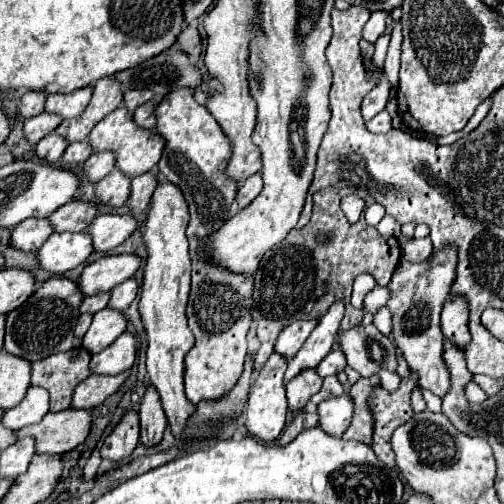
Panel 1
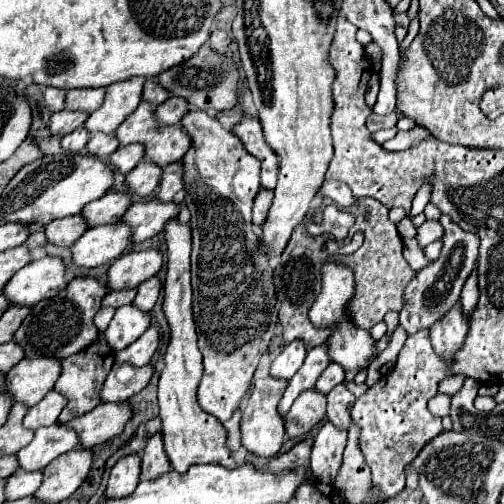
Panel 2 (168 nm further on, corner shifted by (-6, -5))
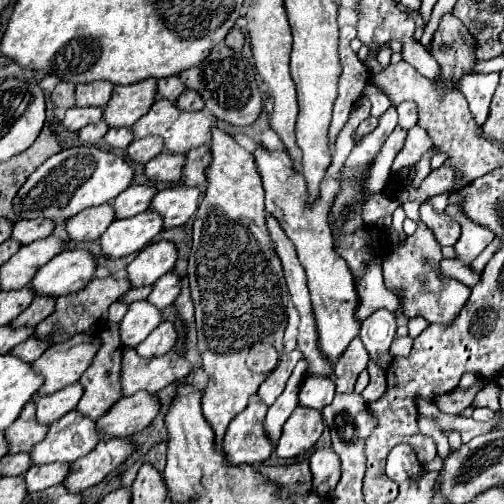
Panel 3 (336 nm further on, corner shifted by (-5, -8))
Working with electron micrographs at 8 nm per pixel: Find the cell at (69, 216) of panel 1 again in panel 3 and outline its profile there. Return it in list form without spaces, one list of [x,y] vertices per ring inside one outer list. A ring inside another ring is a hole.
[[[129,186],[127,190],[123,190],[115,200],[113,200],[113,212],[115,218],[131,218],[141,214],[143,210],[147,210],[151,196],[157,194],[155,186]]]

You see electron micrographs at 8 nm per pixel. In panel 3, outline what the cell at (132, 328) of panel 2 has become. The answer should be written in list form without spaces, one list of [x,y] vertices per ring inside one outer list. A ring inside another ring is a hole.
[[[145,300],[129,304],[127,314],[119,322],[119,334],[123,346],[135,348],[159,326],[159,322],[161,322],[161,312],[153,304],[147,304]]]

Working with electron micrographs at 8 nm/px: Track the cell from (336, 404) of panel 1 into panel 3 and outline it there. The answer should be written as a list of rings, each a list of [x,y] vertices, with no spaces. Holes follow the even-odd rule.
[[[317,448],[309,458],[309,466],[313,472],[313,492],[317,496],[331,496],[341,478],[339,456],[333,448]]]

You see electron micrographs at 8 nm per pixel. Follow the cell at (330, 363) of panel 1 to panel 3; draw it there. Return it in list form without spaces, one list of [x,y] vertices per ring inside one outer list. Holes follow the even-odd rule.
[[[307,376],[299,390],[299,404],[307,408],[321,410],[335,396],[335,380],[333,376]]]

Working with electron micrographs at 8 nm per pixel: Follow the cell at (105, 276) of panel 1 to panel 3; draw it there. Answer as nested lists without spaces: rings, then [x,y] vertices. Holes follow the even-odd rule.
[[[155,242],[145,246],[127,266],[127,280],[131,288],[151,286],[157,278],[167,274],[177,260],[175,246],[171,242]]]

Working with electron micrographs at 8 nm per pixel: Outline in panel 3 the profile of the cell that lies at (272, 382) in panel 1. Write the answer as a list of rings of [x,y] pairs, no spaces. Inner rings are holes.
[[[251,398],[247,408],[231,420],[223,440],[223,452],[231,464],[259,464],[273,454],[275,446],[263,428],[267,408],[261,398]]]

